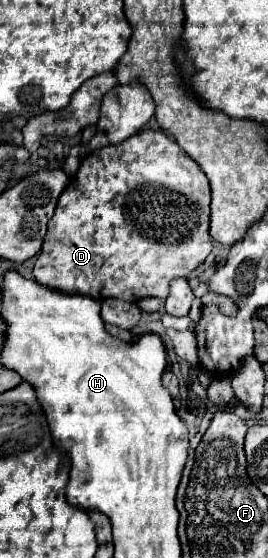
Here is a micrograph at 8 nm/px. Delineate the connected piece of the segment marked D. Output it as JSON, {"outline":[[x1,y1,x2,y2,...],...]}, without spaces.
{"outline":[[152,129,140,131,140,133,132,135,130,139,126,139,124,143,96,149,82,159,76,175,70,177,68,187,60,195,52,219,48,221,48,233,44,237,42,251,40,251,38,261,34,265,34,277,38,283,42,283,48,289,68,293,68,295,86,295,96,301,116,297,116,299,124,299,130,303,138,303,140,299,150,297,150,295,166,299,168,297,168,283,174,277,188,277,212,253,212,237,208,233,208,219,210,219,208,207,210,207,210,183,208,183,208,177,204,175,204,171,198,167,198,163,194,159,190,159,182,151,182,147,174,139,164,135,162,131,152,131]]}

